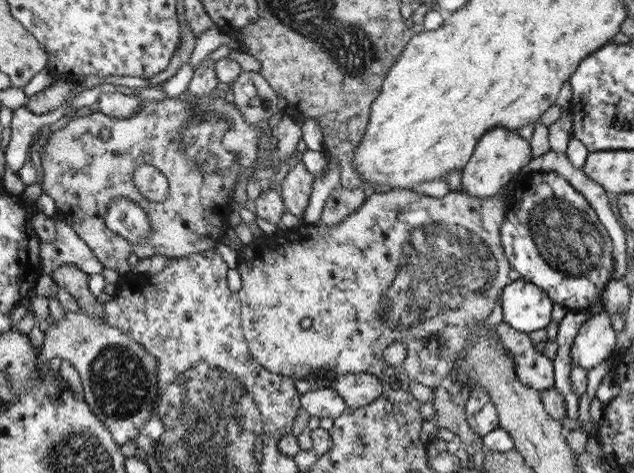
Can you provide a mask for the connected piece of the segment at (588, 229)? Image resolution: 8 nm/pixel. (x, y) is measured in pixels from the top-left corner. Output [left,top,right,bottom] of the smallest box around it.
[500,171,614,311]

